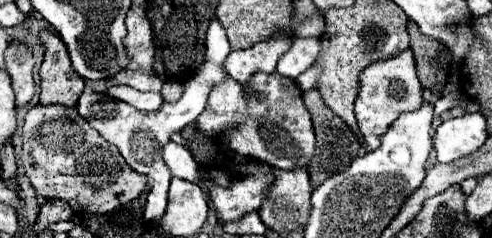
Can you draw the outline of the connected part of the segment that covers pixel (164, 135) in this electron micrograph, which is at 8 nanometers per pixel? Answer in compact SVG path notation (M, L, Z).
M212 16L210 26L206 30L206 62L186 82L184 94L178 102L164 102L158 108L158 112L140 112L126 102L120 102L106 94L96 94L96 92L84 92L78 100L76 108L78 108L80 116L84 120L88 120L88 124L94 130L98 130L104 140L108 140L110 144L114 144L120 150L120 154L124 156L124 160L128 162L128 166L132 170L146 174L150 178L151 189L144 211L144 218L148 221L158 222L166 210L166 196L168 196L166 192L168 192L168 184L170 184L172 176L170 176L170 168L166 166L166 162L162 158L162 150L174 132L180 132L186 124L192 124L198 118L198 114L204 110L210 88L226 76L226 72L222 70L222 64L224 64L224 58L228 56L228 52L230 52L230 46L228 46L226 30L220 26L218 18Z

